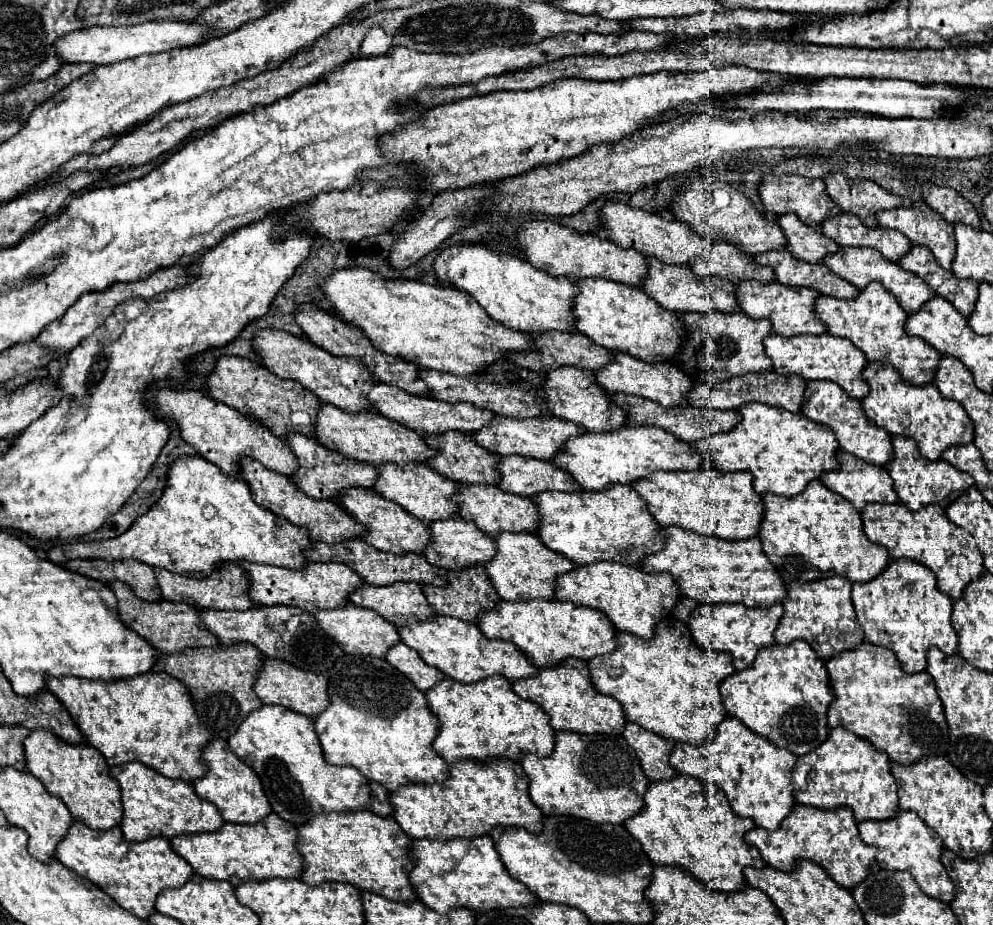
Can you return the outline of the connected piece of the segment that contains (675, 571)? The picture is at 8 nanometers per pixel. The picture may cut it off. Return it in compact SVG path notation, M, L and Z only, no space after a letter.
M676 525L664 527L662 535L664 535L664 547L658 553L648 555L642 561L642 569L644 571L654 569L656 573L660 571L670 573L682 597L690 597L698 603L744 603L746 607L770 607L774 603L780 603L782 595L786 595L784 581L774 569L774 565L768 561L766 553L762 551L762 543L758 537L750 537L742 541L724 541L718 537L698 535L694 531L688 531Z

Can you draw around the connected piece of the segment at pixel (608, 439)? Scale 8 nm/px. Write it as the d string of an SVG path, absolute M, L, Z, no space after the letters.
M628 427L602 433L582 433L570 437L562 449L556 453L552 463L558 469L568 471L574 481L584 491L602 491L612 483L632 483L650 475L652 471L692 471L702 463L700 453L688 445L680 443L674 435L662 431L660 427Z

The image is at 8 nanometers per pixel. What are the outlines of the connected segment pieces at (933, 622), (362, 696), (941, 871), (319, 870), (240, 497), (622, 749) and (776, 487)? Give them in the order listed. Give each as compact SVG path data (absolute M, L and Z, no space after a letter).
M892 559L872 581L854 583L852 601L856 623L862 627L866 641L892 649L908 673L926 669L926 651L930 647L938 647L950 655L958 653L958 637L950 623L952 599L938 591L934 573L918 561Z
M350 653L338 657L328 675L328 699L330 705L314 719L314 731L328 763L352 765L366 779L382 783L388 791L396 791L404 783L434 783L448 777L448 763L432 749L432 741L438 733L438 719L430 713L424 693L386 659Z
M900 811L892 819L860 821L858 829L860 829L862 841L878 847L876 861L878 861L878 865L882 869L908 871L926 895L930 895L930 897L934 897L938 901L944 901L944 903L950 903L954 899L954 883L950 881L946 869L940 863L940 853L944 849L942 839L938 837L938 833L934 833L934 829L930 829L918 817L918 813L914 813L914 811Z
M342 811L342 813L318 813L304 825L298 825L296 849L302 855L302 875L306 885L318 885L322 881L350 883L362 891L378 893L392 901L418 899L408 875L412 861L408 859L408 847L412 839L400 829L392 817L380 817L372 811Z
M184 455L170 463L166 475L166 487L162 497L140 515L126 533L114 539L100 539L90 543L74 543L68 547L68 559L106 559L106 561L122 561L136 559L152 567L164 567L174 573L192 573L192 575L210 575L222 561L252 561L252 563L270 563L278 567L298 567L306 563L302 549L310 545L308 533L302 527L294 527L288 519L278 517L270 509L258 507L252 499L250 487L244 479L222 473L214 463L208 463L200 455Z
M556 731L556 743L550 757L526 753L520 761L530 779L530 797L544 815L572 815L594 823L624 823L636 815L644 801L642 795L650 783L636 753L622 735L578 735Z
M762 403L742 405L738 409L740 421L728 433L710 435L696 443L700 451L706 451L708 459L718 471L750 471L754 477L756 493L776 493L784 497L798 495L808 481L818 479L822 471L836 469L836 439L832 431L816 421L810 421L802 413L790 413L780 407L768 407Z

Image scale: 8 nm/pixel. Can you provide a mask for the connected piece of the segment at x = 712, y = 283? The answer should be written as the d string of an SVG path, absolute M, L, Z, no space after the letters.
M646 257L646 263L648 263L648 275L640 287L668 311L708 313L708 311L718 309L722 313L732 313L738 307L736 297L734 297L734 283L722 277L698 277L696 273L692 273L688 265L666 265L658 261L656 257Z

